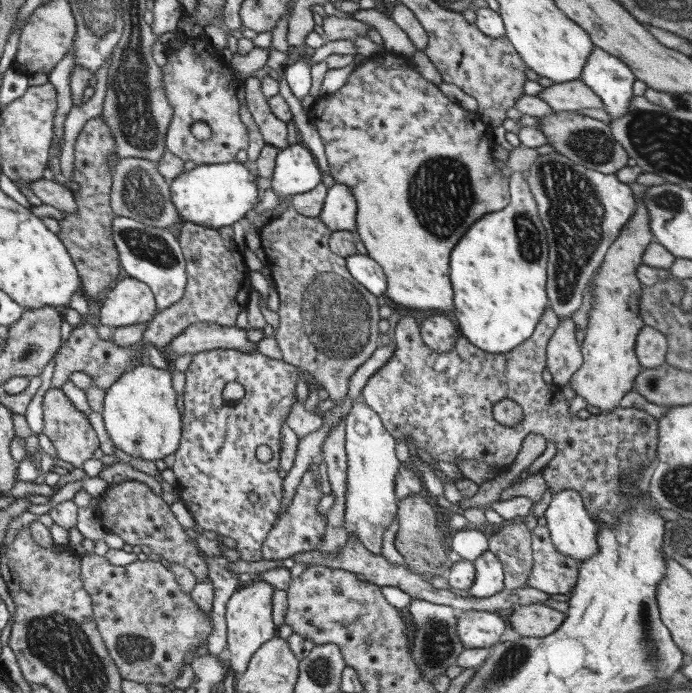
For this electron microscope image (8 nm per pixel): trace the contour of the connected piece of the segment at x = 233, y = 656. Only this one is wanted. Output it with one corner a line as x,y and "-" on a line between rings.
253,581
251,586
235,591
227,602
225,610
227,649
230,651
229,665
236,676
246,670
252,655
277,632
277,625
273,621
272,595
274,587
268,582

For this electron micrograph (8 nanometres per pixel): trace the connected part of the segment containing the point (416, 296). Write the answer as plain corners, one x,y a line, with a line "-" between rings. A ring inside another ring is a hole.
384,52
380,58
370,58
365,63
358,65
348,76
342,88
334,94
319,96
307,114
314,123
322,139
325,155
330,167
329,172
336,183
341,182
350,187
357,202
356,231
368,251
368,256
382,266
387,278
387,291
384,296
408,310
416,312
448,312
453,310
453,288
448,270
450,270
450,252
456,242
464,236
464,232
484,214
502,210
511,201
509,175
494,164
492,150
494,143
499,139
498,133
487,125
479,114
468,112
462,106
450,100
438,87
422,77
422,71
416,69
415,63
404,56
392,52

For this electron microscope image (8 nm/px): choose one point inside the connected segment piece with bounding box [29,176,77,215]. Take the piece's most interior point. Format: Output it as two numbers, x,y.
51,192

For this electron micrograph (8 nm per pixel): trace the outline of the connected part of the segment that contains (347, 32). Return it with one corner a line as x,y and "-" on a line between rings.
345,15
324,16
324,24
319,30
323,42
338,40
356,40
358,36
366,36
370,30
376,30
372,25
365,24
362,21

